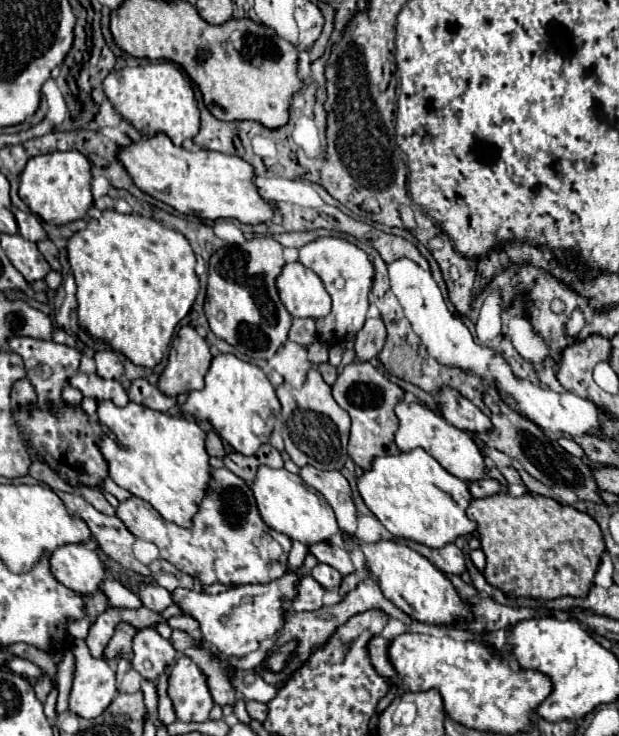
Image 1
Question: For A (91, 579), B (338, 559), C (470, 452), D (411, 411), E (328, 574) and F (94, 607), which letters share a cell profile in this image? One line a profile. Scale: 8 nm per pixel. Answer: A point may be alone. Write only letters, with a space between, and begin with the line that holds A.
A
B
C D
E
F

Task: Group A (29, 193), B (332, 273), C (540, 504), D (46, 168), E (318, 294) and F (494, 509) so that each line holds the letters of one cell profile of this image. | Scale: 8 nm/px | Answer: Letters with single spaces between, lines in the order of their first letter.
A D
B
C F
E

